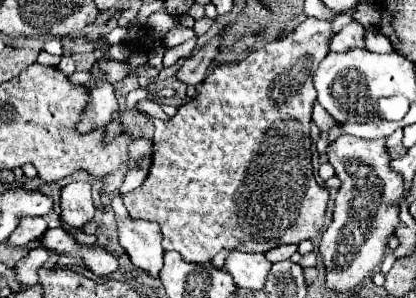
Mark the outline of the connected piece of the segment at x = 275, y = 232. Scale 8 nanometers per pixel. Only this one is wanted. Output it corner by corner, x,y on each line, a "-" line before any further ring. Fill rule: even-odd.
306,17
290,35
276,39
268,43
262,49
252,51
244,61
236,63
222,63
218,65
206,79
202,81
200,93
184,103
178,113
170,121
160,121
160,119
147,115
137,103
135,109
145,115
154,124
154,155
152,155
152,167
146,177
146,181
124,195
124,205
128,213
136,219
150,219
160,223
162,227
162,247
166,251
178,251
184,261
188,263
210,263
212,257
222,251
222,249
240,249
240,251
256,251
256,253
266,253
278,245
288,245
288,243
300,243
304,239
312,239
320,233
324,219
326,219
326,205
328,205
328,189
320,187
314,179
312,171
312,151
310,151
310,119
312,119
312,105
316,101
316,89
312,85
312,75
318,69
318,63
326,57
330,51
330,41
334,37
332,31
332,21
330,19
316,19
316,17

